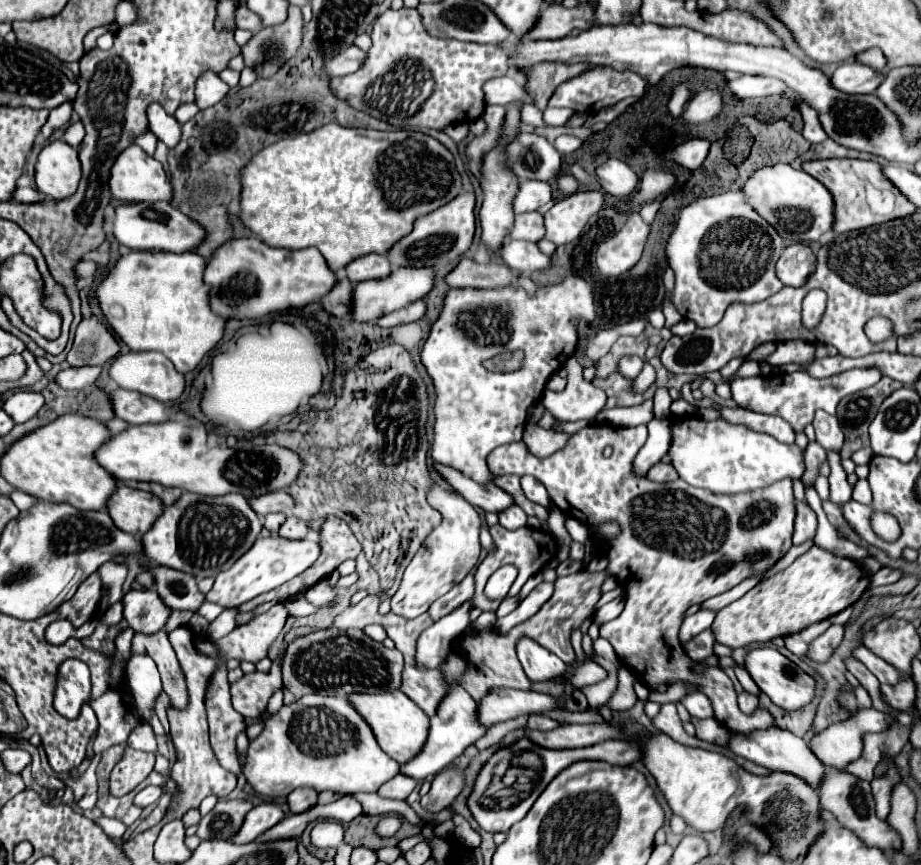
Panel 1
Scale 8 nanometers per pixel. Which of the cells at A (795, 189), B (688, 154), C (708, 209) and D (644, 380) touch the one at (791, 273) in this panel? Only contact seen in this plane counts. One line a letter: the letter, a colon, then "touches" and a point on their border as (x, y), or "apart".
A: touches (798, 241)
B: apart
C: touches (776, 266)
D: apart

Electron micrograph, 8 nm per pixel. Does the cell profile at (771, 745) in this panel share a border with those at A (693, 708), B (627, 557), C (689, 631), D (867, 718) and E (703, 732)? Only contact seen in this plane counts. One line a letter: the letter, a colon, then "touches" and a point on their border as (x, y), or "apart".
A: apart
B: touches (751, 730)
C: apart
D: touches (815, 753)
E: touches (728, 739)

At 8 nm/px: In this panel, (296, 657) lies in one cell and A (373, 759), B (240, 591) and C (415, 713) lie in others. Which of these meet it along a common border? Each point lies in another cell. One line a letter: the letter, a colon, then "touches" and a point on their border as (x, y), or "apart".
A: touches (317, 694)
B: apart
C: touches (372, 694)

